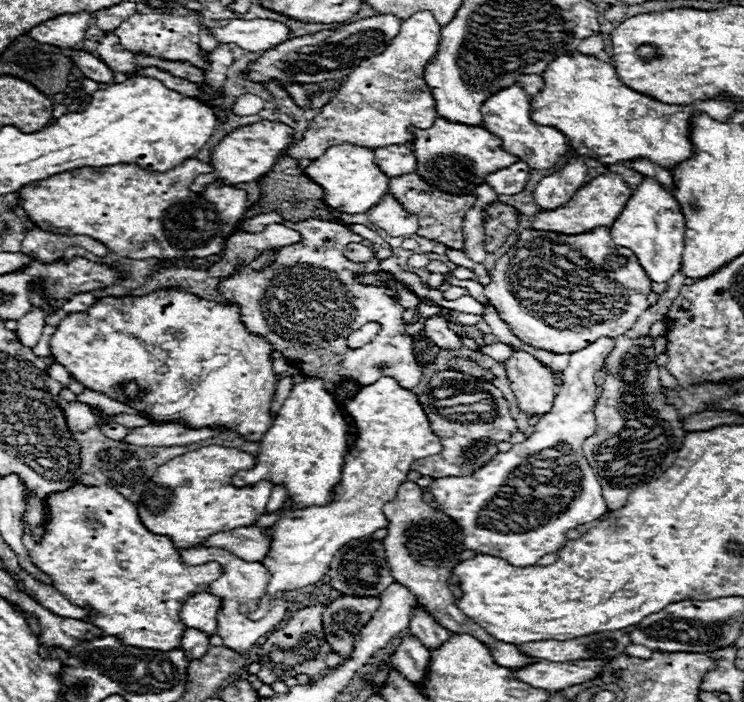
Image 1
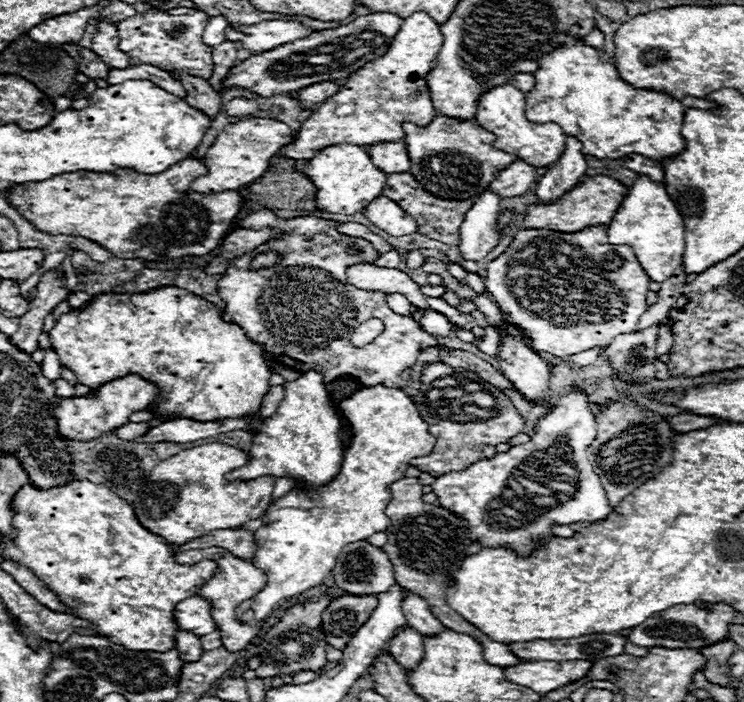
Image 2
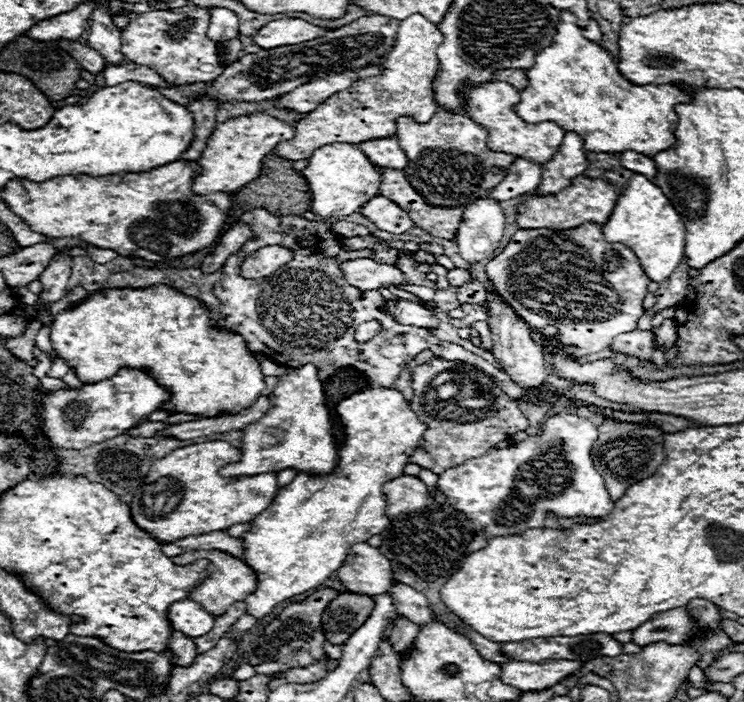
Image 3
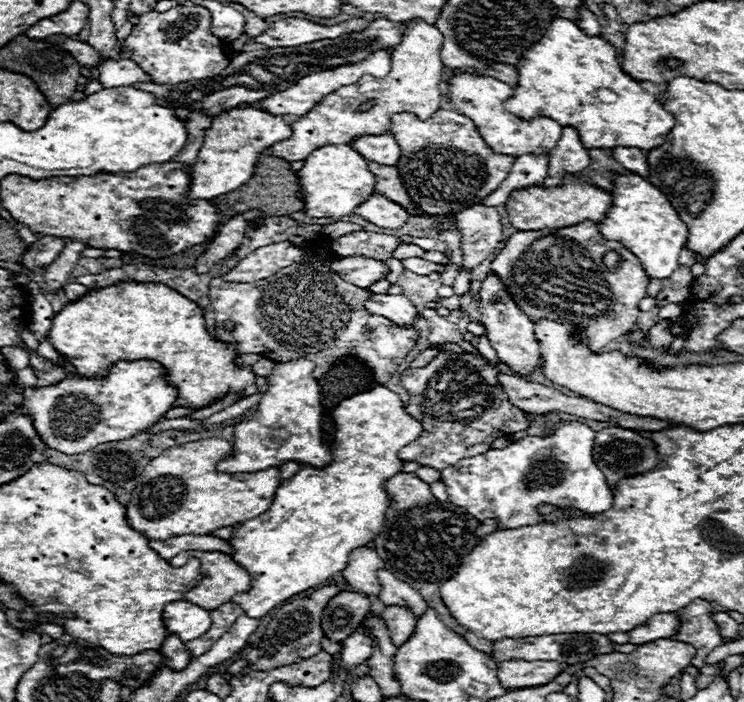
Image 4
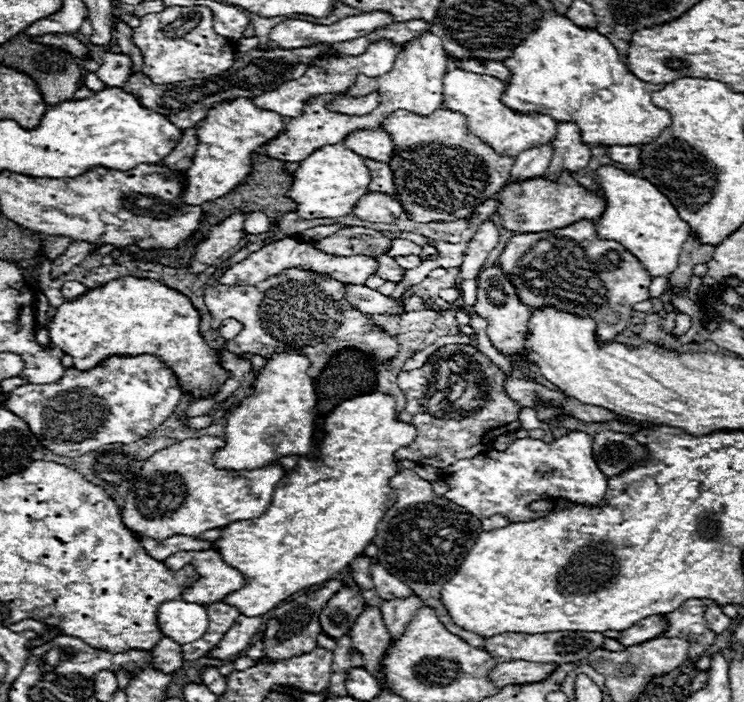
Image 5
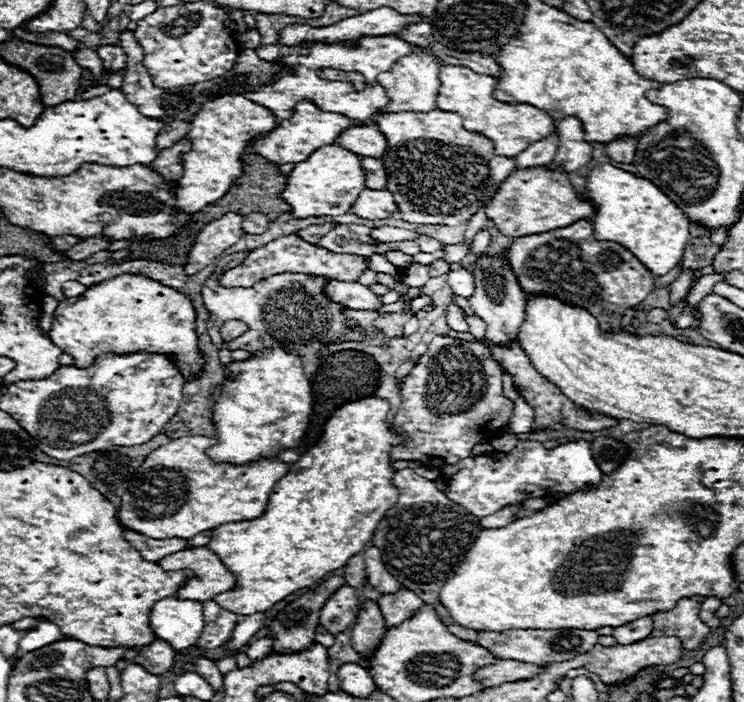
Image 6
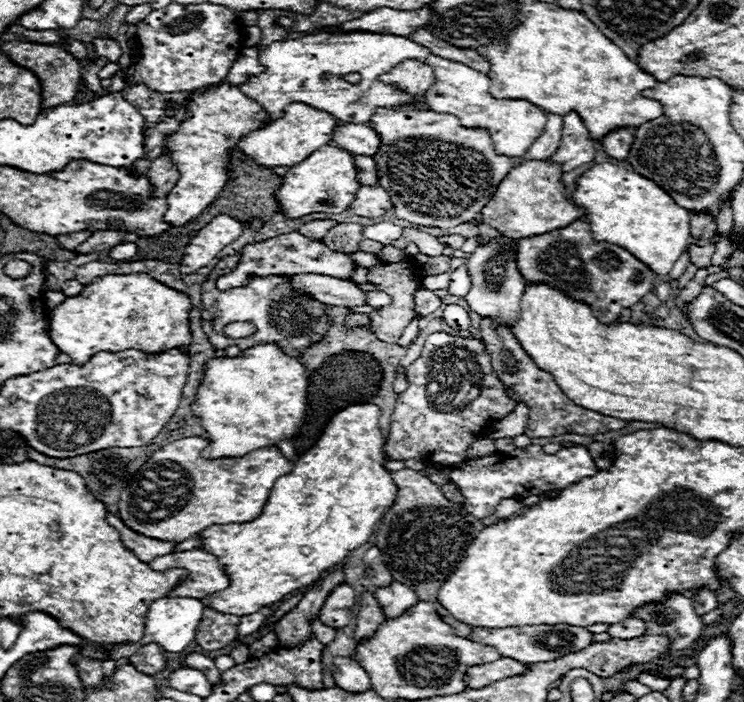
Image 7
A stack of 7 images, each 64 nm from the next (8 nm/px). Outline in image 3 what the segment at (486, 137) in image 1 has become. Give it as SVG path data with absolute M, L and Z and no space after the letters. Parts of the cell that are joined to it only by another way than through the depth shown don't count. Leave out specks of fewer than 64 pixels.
M438 110L426 124L400 116L396 120L396 140L408 158L406 178L432 206L468 206L484 198L490 188L504 180L510 164L516 160L512 154L490 150L486 146L486 130L480 124L448 110Z

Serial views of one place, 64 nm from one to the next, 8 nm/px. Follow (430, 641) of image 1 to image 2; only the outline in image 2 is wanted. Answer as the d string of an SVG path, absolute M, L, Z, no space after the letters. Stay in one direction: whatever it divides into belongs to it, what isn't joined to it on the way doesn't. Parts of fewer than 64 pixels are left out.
M404 590L404 598L402 598L402 612L408 620L408 624L412 628L416 628L422 636L430 636L430 634L438 634L442 630L442 624L434 618L434 614L430 612L428 608L428 602L410 592L410 590Z

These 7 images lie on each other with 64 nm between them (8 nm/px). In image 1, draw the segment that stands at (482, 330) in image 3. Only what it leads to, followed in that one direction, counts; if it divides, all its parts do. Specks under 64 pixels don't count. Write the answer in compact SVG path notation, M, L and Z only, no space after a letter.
M496 342L496 344L488 344L488 346L484 346L484 348L480 348L484 354L488 354L488 356L492 356L494 360L498 360L500 364L506 360L506 356L510 356L510 346L506 346L506 344L502 344L502 342Z

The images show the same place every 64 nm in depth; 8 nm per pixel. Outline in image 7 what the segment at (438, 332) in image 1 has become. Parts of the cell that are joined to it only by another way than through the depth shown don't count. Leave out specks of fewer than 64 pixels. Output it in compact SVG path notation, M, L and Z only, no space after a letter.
M298 274L290 276L290 286L294 290L302 290L310 294L314 300L320 300L322 304L332 306L362 306L364 294L354 282L332 278L332 276L320 276L320 274Z

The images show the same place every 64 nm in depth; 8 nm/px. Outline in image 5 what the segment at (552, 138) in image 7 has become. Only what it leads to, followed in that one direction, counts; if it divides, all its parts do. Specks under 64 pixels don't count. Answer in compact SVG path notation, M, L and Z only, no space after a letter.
M542 144L536 148L528 148L516 156L514 168L510 172L510 180L524 180L530 176L544 176L548 172L550 160L554 156L552 144Z

